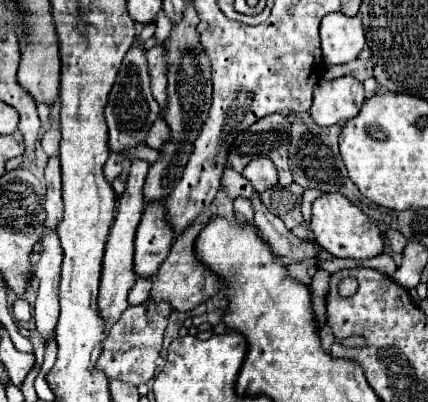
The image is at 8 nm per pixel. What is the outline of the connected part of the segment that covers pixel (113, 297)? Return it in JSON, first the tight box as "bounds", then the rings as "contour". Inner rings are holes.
{"bounds":[99,160,149,322],"contour":[[[133,160],[131,162],[131,172],[129,172],[129,180],[127,180],[127,188],[125,194],[117,200],[117,216],[105,246],[105,260],[103,260],[103,276],[101,276],[101,292],[99,292],[99,312],[107,322],[115,322],[119,320],[119,316],[125,312],[127,304],[127,292],[133,286],[135,278],[135,270],[133,270],[133,252],[135,252],[135,232],[139,226],[139,220],[143,216],[143,208],[145,208],[145,200],[141,200],[141,188],[145,184],[145,176],[147,176],[149,164],[143,160]]]}

